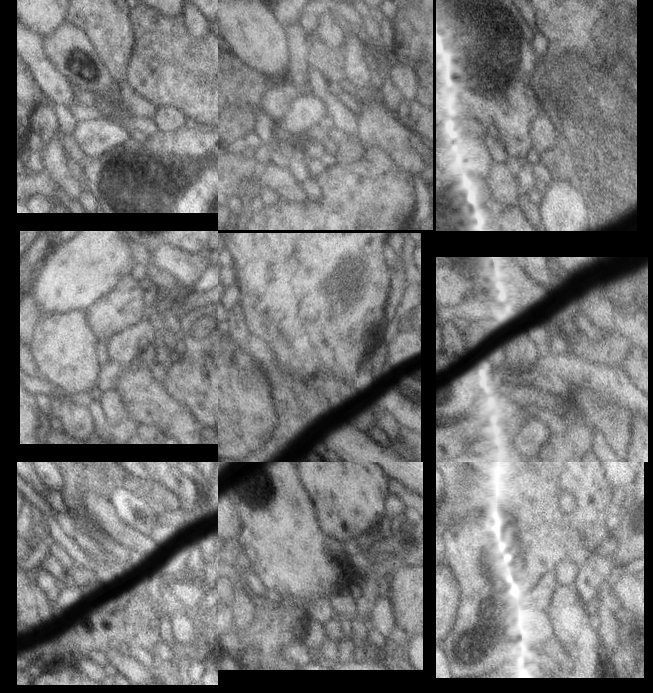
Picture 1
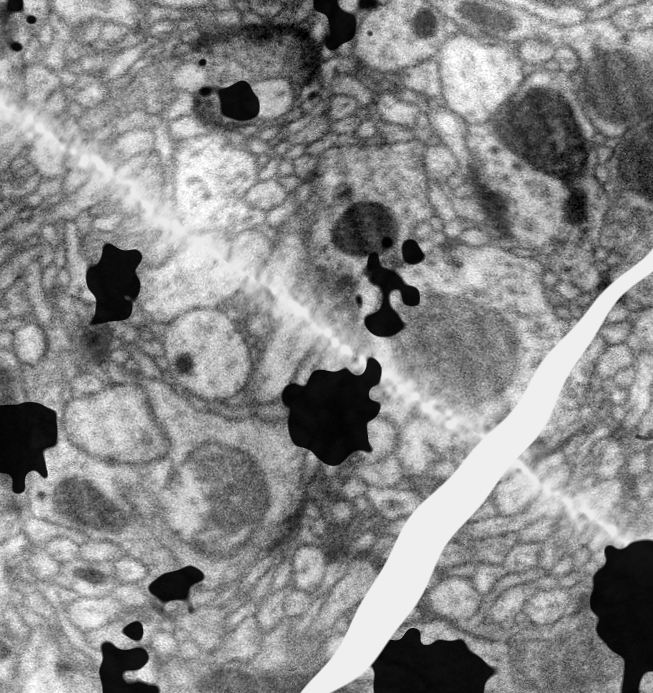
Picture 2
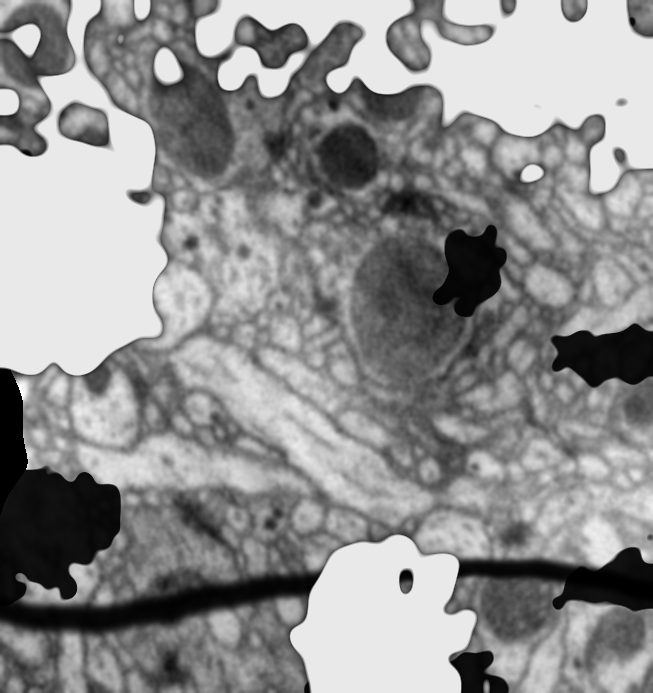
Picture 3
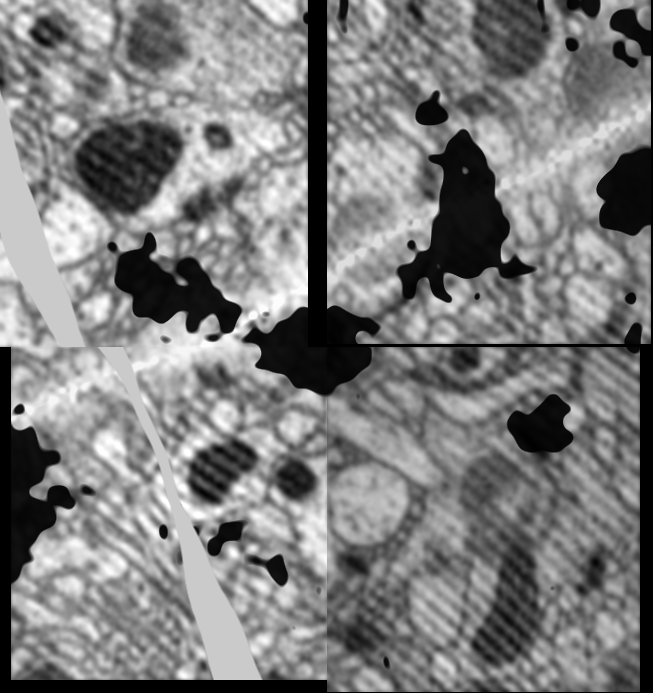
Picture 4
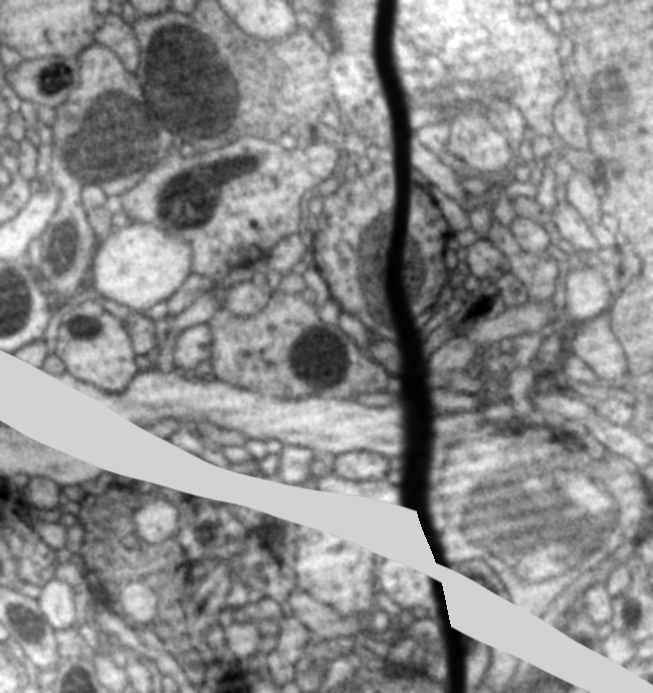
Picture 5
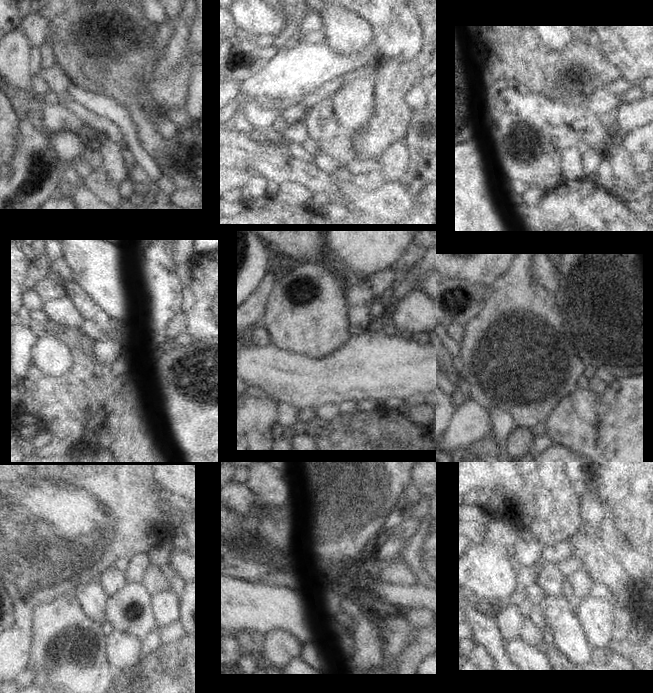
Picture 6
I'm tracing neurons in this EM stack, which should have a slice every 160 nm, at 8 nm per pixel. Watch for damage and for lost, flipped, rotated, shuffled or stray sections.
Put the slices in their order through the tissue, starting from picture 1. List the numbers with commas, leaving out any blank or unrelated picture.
1, 4, 2, 5, 6, 3

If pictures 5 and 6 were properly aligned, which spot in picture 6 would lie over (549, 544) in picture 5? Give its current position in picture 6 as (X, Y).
(41, 551)

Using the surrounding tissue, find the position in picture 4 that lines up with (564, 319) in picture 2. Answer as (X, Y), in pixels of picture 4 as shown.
(336, 142)

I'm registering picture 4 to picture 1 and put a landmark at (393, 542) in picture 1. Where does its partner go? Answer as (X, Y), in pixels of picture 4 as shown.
(413, 552)

